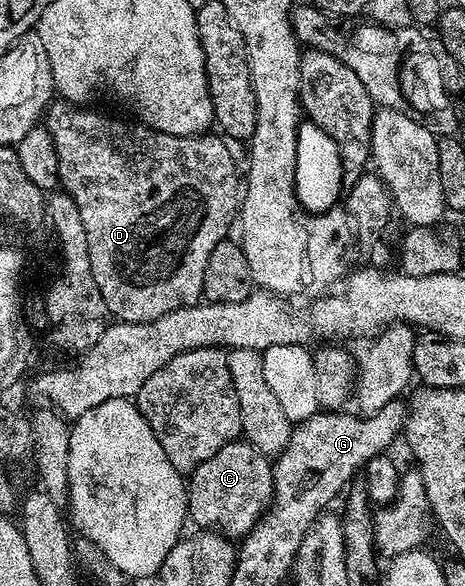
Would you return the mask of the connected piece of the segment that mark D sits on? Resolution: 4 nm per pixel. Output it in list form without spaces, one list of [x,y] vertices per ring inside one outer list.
[[[62,98],[56,99],[45,113],[45,126],[53,138],[53,147],[57,150],[57,170],[62,191],[69,193],[77,202],[77,210],[81,214],[81,223],[85,225],[85,242],[89,250],[89,262],[93,270],[93,278],[97,282],[97,290],[101,290],[101,298],[105,298],[108,313],[116,321],[125,323],[147,323],[161,318],[170,311],[181,307],[193,307],[200,303],[205,278],[205,262],[209,262],[209,254],[213,254],[213,246],[217,242],[228,239],[231,223],[237,220],[237,209],[241,204],[241,172],[235,169],[235,160],[231,157],[228,141],[222,135],[200,134],[198,136],[178,136],[165,134],[155,128],[149,128],[142,122],[127,120],[110,120],[103,112],[90,112],[87,106],[80,106]]]

